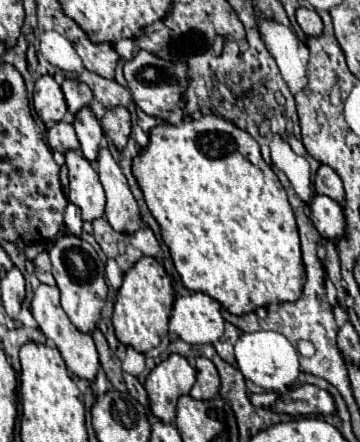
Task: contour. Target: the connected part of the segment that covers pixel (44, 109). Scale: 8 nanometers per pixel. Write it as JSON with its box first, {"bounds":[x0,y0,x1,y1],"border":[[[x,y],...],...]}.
{"bounds":[32,75,68,123],"border":[[[44,75],[36,81],[32,101],[34,101],[34,111],[38,113],[38,117],[44,123],[48,123],[48,121],[58,123],[58,121],[64,119],[64,115],[68,111],[62,89],[54,81],[54,77],[50,77],[50,75]]]}

